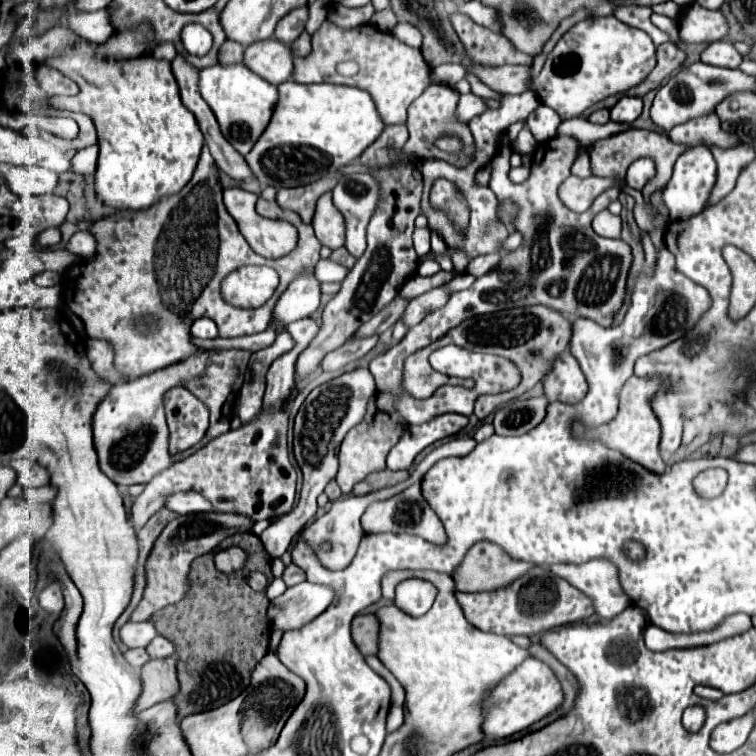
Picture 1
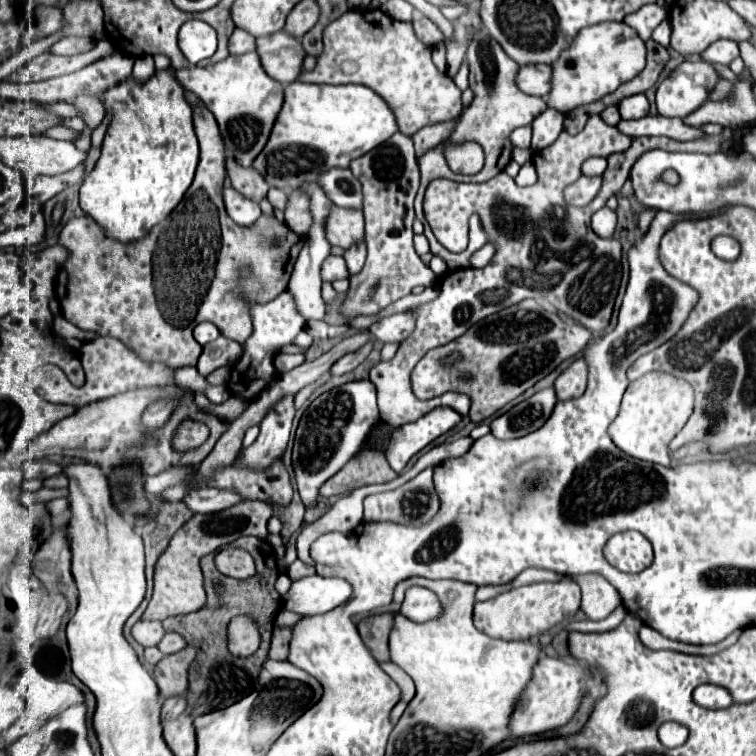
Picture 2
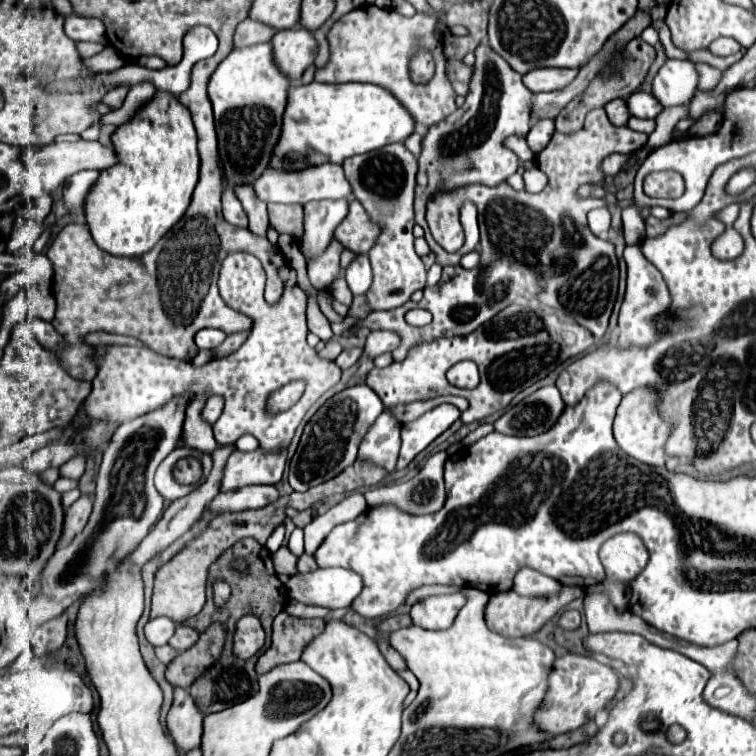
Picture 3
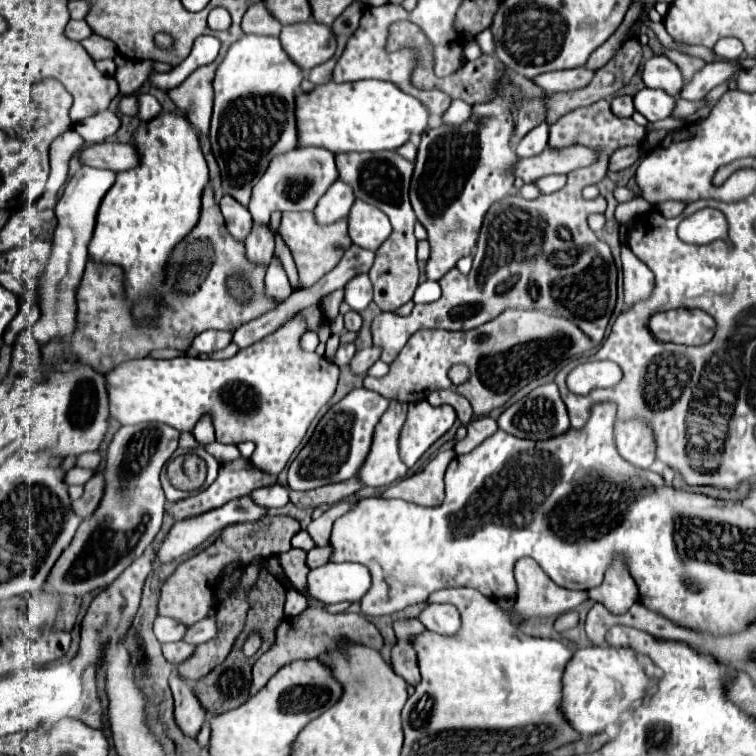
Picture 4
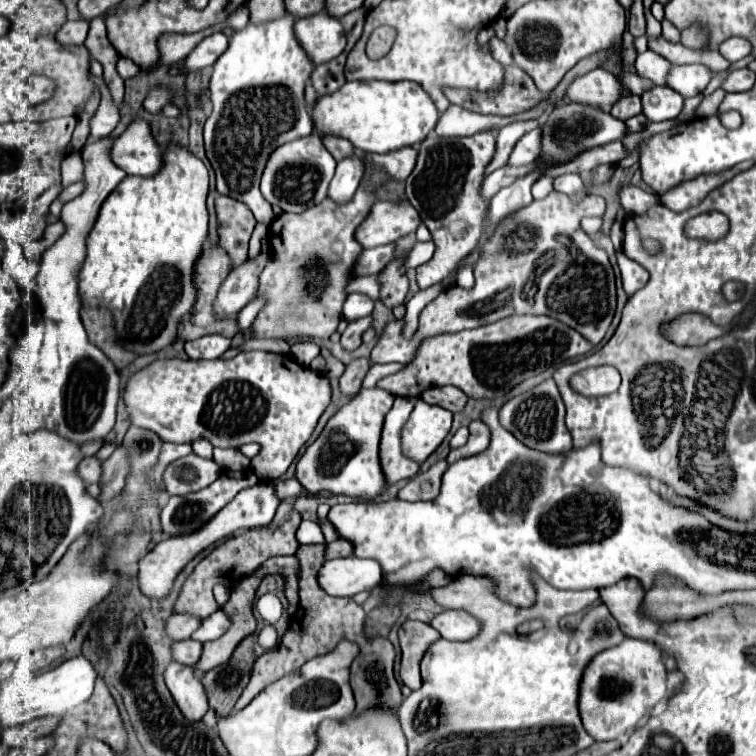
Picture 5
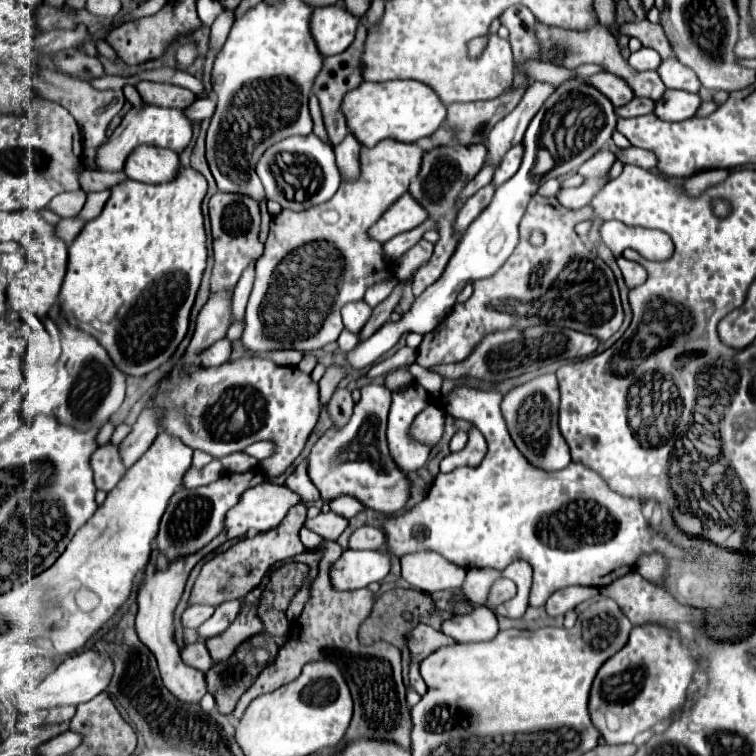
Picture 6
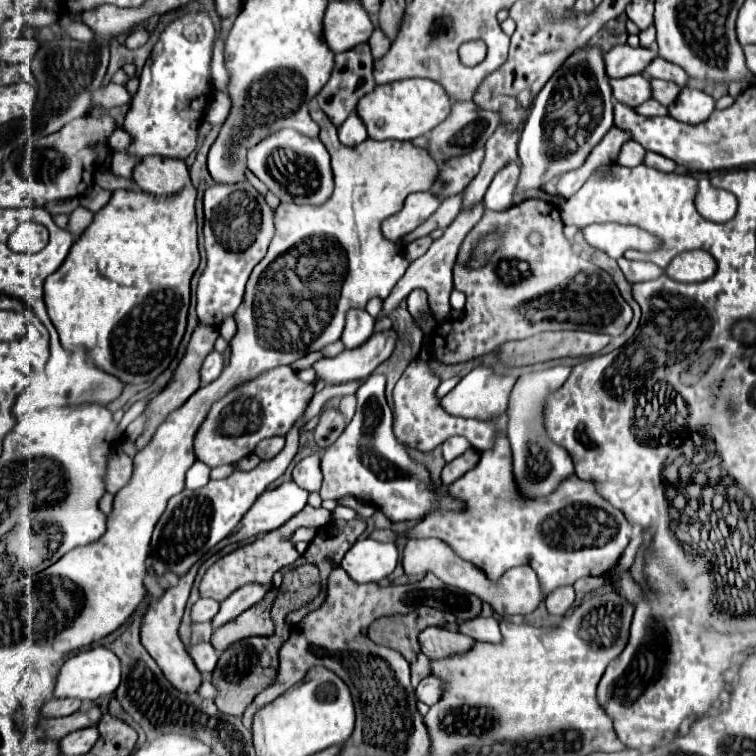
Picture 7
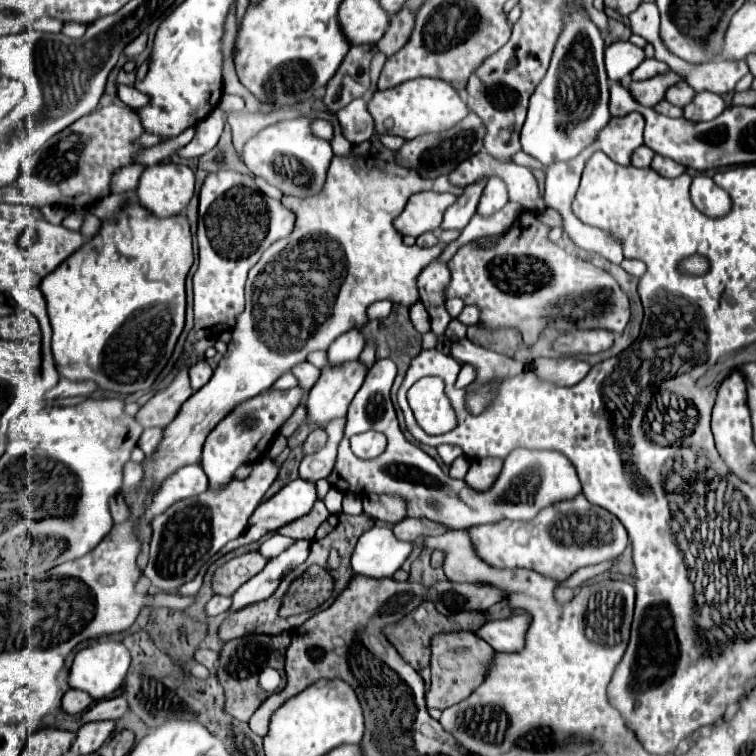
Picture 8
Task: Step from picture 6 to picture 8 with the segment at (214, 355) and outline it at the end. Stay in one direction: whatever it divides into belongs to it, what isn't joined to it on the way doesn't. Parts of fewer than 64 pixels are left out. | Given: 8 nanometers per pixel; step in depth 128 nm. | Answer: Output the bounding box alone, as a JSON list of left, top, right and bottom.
[190,360,212,390]

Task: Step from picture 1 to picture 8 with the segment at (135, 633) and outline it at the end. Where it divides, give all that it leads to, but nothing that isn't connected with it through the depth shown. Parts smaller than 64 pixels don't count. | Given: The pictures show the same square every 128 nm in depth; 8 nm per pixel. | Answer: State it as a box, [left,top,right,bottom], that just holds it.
[206,594,232,616]

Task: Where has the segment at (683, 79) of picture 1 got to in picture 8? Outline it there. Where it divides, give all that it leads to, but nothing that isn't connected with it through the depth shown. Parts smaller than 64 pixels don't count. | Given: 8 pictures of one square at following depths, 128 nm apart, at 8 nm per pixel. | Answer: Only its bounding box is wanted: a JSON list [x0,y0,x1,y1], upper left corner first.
[604,42,644,82]

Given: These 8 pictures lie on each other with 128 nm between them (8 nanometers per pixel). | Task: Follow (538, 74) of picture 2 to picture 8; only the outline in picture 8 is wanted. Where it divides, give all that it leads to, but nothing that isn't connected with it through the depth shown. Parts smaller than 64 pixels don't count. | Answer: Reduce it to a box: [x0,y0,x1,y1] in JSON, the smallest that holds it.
[630,70,684,106]

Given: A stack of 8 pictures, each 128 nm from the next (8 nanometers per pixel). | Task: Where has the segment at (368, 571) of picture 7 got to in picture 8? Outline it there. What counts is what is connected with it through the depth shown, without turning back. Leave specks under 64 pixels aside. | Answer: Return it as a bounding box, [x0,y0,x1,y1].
[352,526,412,578]

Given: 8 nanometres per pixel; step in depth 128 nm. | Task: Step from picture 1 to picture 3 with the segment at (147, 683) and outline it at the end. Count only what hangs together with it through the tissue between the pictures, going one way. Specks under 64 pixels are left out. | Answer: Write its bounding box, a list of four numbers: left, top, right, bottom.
[166,622,226,688]

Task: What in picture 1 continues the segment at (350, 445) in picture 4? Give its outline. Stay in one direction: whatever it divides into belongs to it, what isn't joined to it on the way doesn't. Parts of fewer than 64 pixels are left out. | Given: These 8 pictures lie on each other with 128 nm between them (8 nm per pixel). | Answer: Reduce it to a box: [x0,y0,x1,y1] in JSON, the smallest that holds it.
[260,368,376,558]

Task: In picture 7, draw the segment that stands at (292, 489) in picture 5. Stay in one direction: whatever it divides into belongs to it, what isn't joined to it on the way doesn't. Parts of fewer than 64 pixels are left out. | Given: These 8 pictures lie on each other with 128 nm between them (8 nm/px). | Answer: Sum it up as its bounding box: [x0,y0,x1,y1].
[292,454,322,492]

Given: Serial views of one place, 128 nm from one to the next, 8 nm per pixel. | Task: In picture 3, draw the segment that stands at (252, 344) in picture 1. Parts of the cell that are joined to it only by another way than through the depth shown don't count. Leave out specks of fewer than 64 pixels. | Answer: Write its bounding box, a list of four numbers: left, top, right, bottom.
[318,339,342,360]

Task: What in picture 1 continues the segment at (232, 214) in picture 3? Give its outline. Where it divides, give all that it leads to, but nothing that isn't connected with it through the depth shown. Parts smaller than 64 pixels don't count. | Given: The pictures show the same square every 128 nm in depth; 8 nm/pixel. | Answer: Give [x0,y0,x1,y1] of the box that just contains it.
[224,188,298,258]

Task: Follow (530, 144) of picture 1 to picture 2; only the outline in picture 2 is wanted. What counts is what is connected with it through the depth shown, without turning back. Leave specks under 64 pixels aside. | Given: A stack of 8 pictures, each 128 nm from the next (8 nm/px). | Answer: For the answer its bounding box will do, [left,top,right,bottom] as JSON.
[510,126,530,150]

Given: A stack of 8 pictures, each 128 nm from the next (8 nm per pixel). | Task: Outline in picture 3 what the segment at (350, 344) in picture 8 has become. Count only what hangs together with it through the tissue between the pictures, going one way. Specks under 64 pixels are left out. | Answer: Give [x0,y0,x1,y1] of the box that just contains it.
[346,254,372,296]

